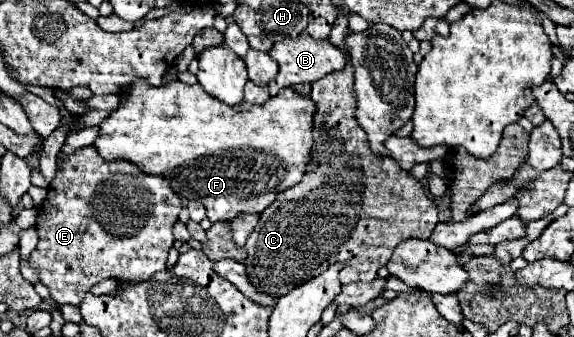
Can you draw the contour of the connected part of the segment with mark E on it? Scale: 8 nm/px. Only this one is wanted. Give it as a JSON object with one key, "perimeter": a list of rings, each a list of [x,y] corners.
{"perimeter":[[[93,145],[83,147],[83,149],[75,151],[73,155],[69,155],[69,157],[65,159],[63,167],[57,171],[57,177],[53,179],[53,185],[51,185],[51,189],[49,189],[49,193],[47,193],[47,199],[43,201],[41,211],[39,211],[39,217],[37,217],[39,243],[37,243],[35,251],[31,253],[29,263],[31,263],[31,267],[37,271],[41,283],[49,287],[51,297],[55,299],[57,305],[65,305],[65,303],[69,303],[69,305],[79,305],[81,299],[83,299],[83,295],[85,295],[93,285],[97,285],[99,281],[111,279],[111,277],[119,277],[119,279],[135,281],[135,283],[137,283],[137,281],[147,281],[147,279],[151,279],[153,273],[167,269],[167,255],[169,255],[169,249],[173,247],[173,233],[171,233],[171,229],[173,229],[173,225],[175,225],[175,221],[177,221],[177,215],[179,215],[181,207],[183,207],[183,205],[181,205],[179,197],[171,191],[167,179],[155,177],[155,175],[147,175],[147,173],[139,171],[133,163],[127,163],[127,161],[107,163],[107,161],[99,159],[99,155],[97,155],[97,151],[93,149]]]}

